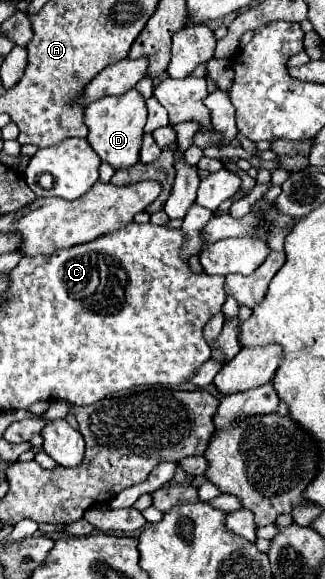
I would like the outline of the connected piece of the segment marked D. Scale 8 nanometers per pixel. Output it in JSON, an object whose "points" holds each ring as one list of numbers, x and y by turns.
{"points":[[130,89,124,95,102,97,98,101,88,103,84,109,84,121,88,127,86,139,102,161,108,161,114,169,130,167,138,161,140,141,146,125,146,105,144,105,144,97,136,89]]}

